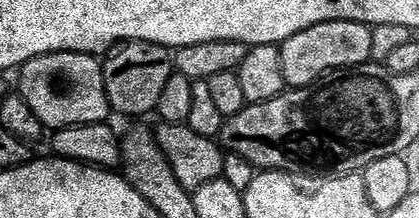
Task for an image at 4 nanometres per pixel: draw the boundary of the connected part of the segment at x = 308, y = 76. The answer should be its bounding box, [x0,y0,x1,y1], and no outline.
[280,21,372,89]

